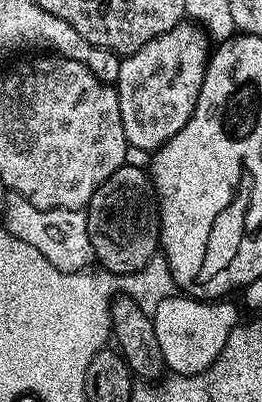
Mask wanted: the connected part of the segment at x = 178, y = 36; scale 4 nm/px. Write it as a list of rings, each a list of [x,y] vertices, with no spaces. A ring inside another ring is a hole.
[[[183,23],[172,27],[172,31],[164,31],[164,35],[156,35],[140,51],[122,57],[116,88],[120,123],[131,150],[158,149],[188,123],[198,102],[211,52],[211,38],[197,24]]]

